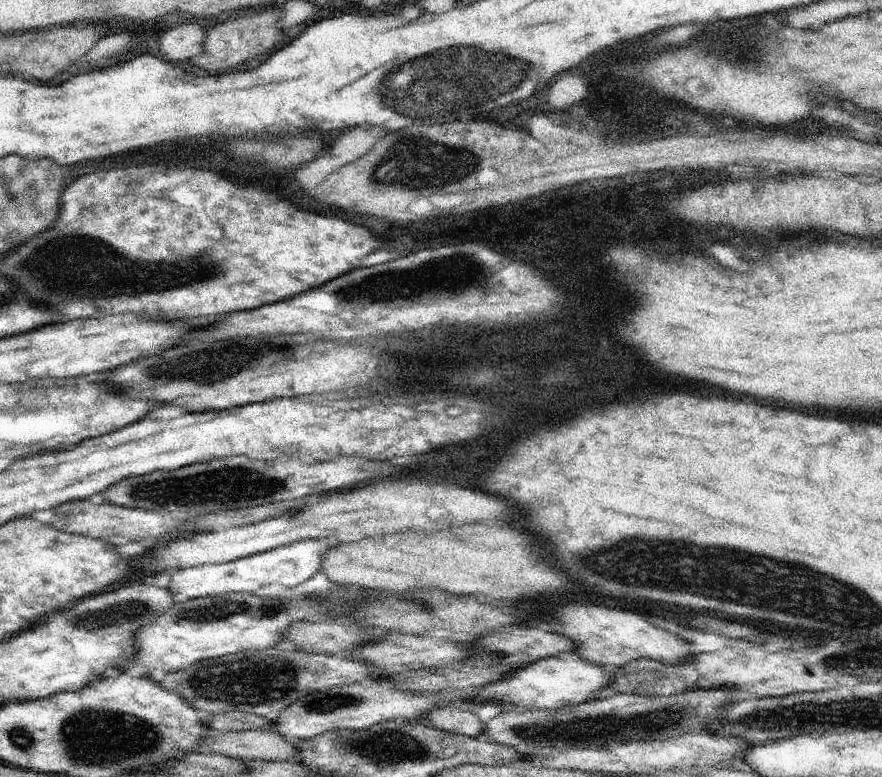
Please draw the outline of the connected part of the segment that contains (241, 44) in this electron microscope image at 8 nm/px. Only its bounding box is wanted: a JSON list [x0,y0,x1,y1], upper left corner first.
[192,8,284,74]

